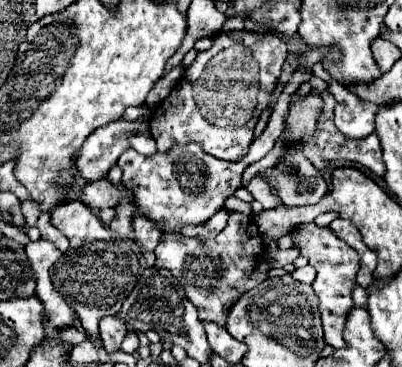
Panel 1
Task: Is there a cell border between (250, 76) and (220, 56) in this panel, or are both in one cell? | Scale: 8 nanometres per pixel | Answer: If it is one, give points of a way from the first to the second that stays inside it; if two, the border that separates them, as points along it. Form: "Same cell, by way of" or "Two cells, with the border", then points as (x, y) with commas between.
Same cell, by way of (228, 72)

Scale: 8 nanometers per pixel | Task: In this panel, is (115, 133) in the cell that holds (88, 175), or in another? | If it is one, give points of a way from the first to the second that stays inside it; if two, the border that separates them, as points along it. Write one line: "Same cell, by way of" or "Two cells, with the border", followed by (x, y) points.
Same cell, by way of (113, 156)

